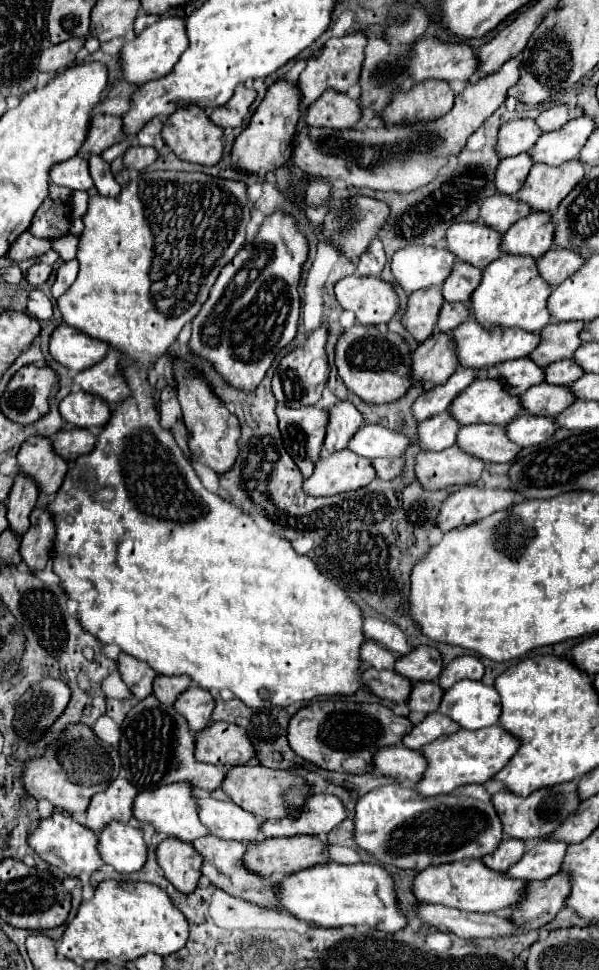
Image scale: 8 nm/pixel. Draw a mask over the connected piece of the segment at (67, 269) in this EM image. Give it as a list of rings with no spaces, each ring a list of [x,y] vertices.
[[[75,259],[65,261],[65,263],[59,265],[59,269],[57,269],[57,279],[55,279],[53,287],[51,287],[51,293],[53,293],[55,299],[61,297],[61,295],[73,285],[73,281],[77,279],[77,269],[79,269],[79,265],[77,265]]]

